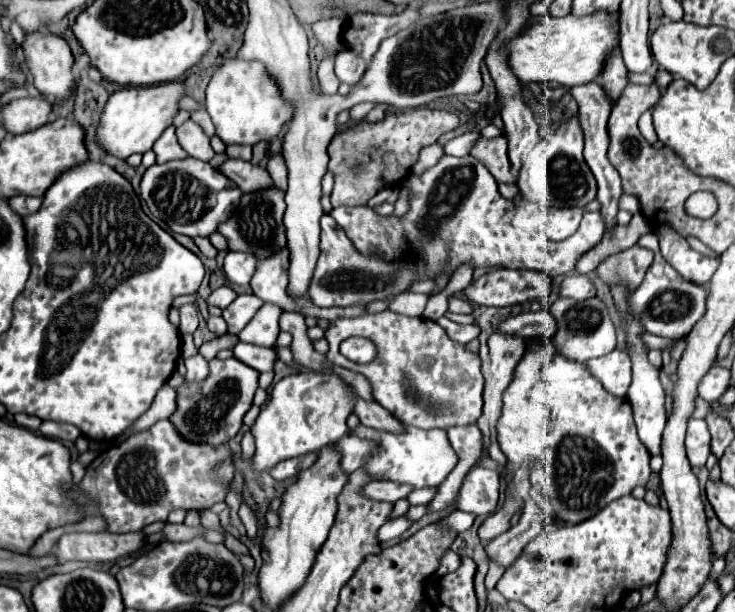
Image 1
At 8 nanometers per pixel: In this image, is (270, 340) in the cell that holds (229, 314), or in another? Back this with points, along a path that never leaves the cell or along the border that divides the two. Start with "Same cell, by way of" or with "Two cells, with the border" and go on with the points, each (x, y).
Two cells, with the border (238, 335), (246, 327), (246, 324), (248, 324), (248, 322), (252, 320), (254, 314), (256, 314), (256, 312), (258, 312), (258, 310), (265, 303)

